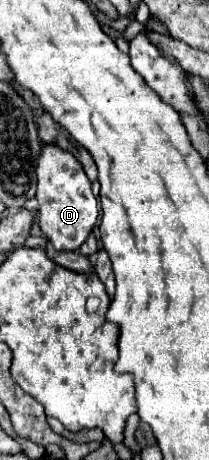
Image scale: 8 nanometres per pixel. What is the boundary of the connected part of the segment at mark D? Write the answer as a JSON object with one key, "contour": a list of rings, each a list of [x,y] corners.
{"contour":[[[44,144],[36,174],[38,174],[38,192],[36,192],[38,224],[42,228],[42,234],[54,244],[56,250],[62,252],[78,250],[98,220],[98,202],[92,194],[90,180],[84,174],[82,164],[70,152],[60,150],[58,146]]]}

